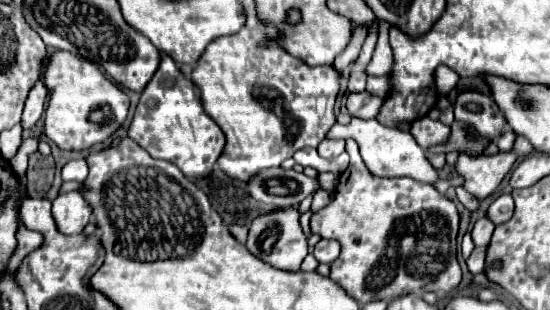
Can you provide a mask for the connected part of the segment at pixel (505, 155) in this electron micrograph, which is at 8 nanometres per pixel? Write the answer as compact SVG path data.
M516 135L514 147L510 151L498 151L496 155L484 155L478 159L460 155L456 169L466 179L464 189L468 189L478 199L486 199L502 183L506 173L514 167L516 159L528 157L532 151L534 151L532 143Z

